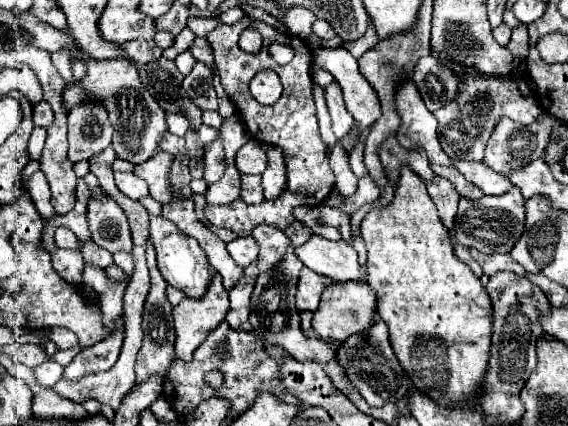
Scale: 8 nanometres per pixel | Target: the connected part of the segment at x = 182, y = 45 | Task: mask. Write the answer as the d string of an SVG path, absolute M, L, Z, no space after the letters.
M184 28L184 30L176 36L174 46L172 46L172 48L168 48L168 50L164 50L164 56L166 56L166 58L170 58L170 60L174 60L178 54L182 54L182 52L186 52L186 50L190 48L192 40L194 40L192 30L190 30L190 28Z

